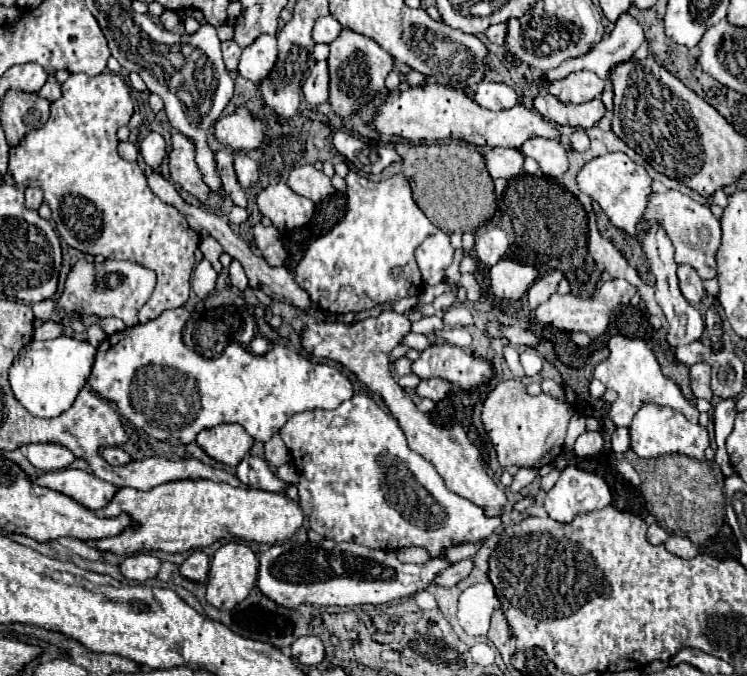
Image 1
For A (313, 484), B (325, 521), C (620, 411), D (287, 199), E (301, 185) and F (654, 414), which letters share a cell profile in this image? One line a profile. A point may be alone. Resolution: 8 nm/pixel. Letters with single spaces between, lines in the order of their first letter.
A B
C
D
E
F

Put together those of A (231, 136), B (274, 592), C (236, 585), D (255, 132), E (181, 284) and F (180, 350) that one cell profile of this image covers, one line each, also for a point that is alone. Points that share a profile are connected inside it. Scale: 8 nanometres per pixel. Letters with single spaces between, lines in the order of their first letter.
A D
B
C
E
F

